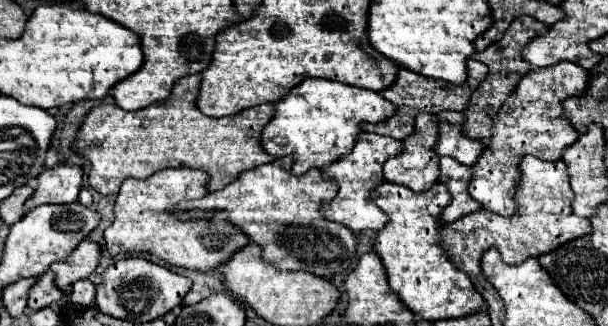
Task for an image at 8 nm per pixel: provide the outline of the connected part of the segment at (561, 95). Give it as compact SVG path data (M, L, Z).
M562 61L552 67L540 67L530 71L516 87L510 101L506 101L504 109L494 117L492 129L494 135L486 141L486 149L478 163L472 167L472 183L468 187L470 195L482 203L484 209L490 209L498 215L514 215L518 205L514 201L514 193L518 189L518 173L520 163L526 155L534 155L538 159L562 159L564 149L572 147L580 133L570 125L568 119L560 119L564 115L562 103L568 97L580 97L588 91L590 73L576 63Z

